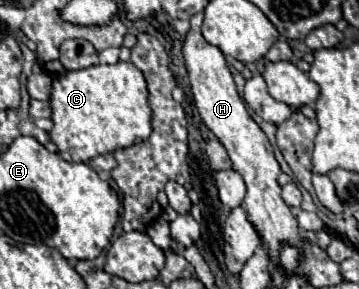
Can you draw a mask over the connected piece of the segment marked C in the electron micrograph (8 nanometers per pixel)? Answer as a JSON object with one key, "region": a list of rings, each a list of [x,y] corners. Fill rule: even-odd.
{"region":[[[128,61],[66,71],[52,83],[50,107],[54,127],[48,133],[50,141],[56,143],[60,153],[68,153],[78,163],[88,163],[92,157],[146,141],[152,131],[152,111],[146,97],[144,75]]]}

